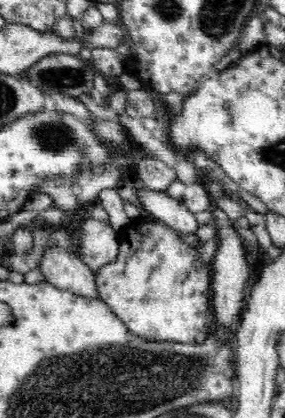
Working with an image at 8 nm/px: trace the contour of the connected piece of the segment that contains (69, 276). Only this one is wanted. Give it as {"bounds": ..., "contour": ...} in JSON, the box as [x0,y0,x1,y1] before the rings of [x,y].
{"bounds":[36,247,99,298],"contour":[[[46,247],[44,252],[36,268],[43,273],[46,282],[82,297],[99,298],[94,271],[78,255],[61,247]]]}

